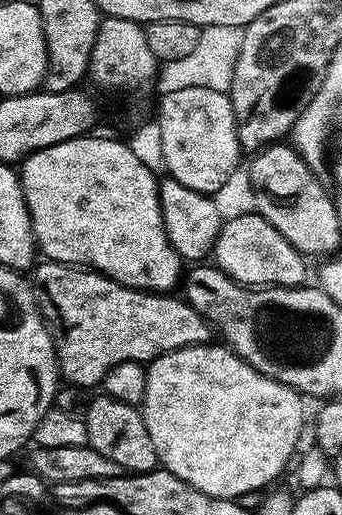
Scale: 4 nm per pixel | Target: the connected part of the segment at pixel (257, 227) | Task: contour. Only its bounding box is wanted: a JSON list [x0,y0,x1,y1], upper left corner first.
[213,212,308,286]

